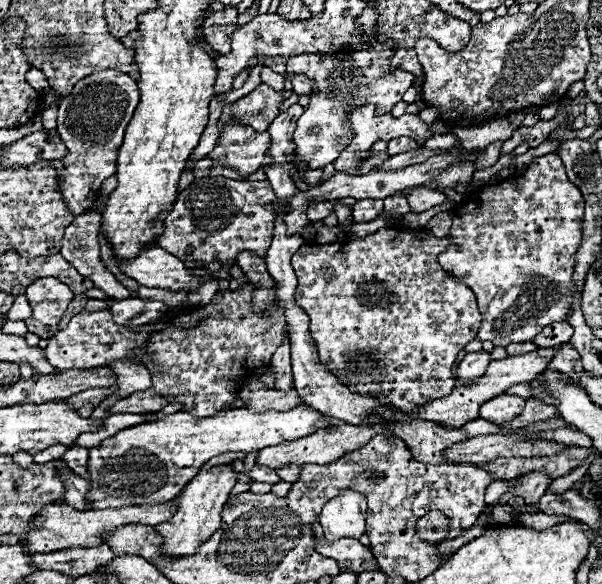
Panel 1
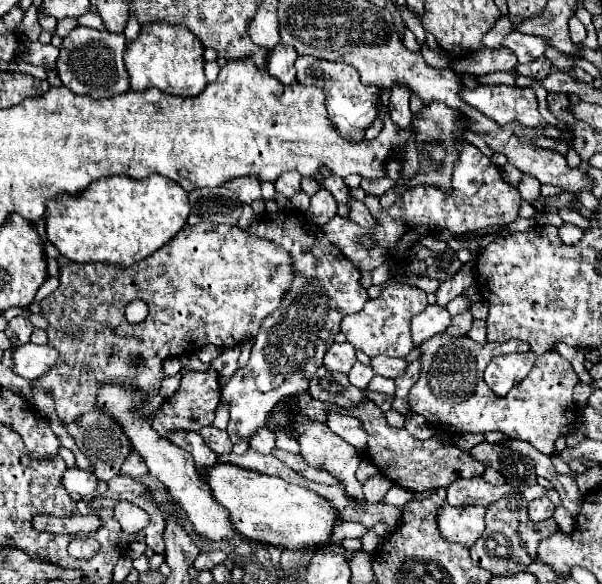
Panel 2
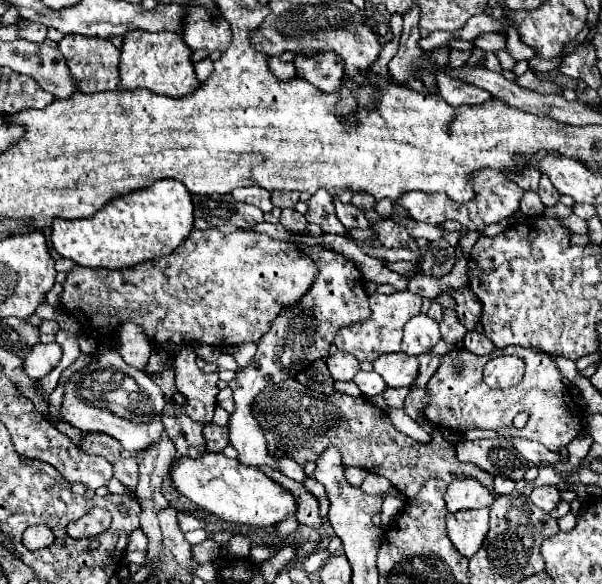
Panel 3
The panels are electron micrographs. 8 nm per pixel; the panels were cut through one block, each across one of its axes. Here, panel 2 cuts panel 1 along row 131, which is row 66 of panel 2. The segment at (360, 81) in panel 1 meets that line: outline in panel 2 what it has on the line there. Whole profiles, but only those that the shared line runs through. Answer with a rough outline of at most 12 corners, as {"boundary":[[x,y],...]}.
{"boundary":[[298,56],[300,84],[324,90],[338,134],[360,142],[380,88],[352,66]]}

